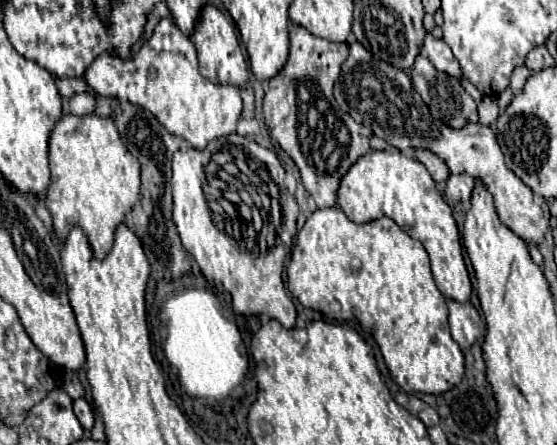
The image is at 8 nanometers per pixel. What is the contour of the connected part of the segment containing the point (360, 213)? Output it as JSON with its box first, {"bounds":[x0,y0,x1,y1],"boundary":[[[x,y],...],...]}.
{"bounds":[338,150,472,302],"boundary":[[[374,150],[362,156],[342,178],[338,188],[338,206],[356,222],[372,222],[382,216],[392,218],[406,234],[426,248],[438,290],[456,302],[468,302],[472,282],[464,264],[460,234],[452,220],[452,210],[436,190],[436,182],[422,162],[404,156],[400,150]]]}

